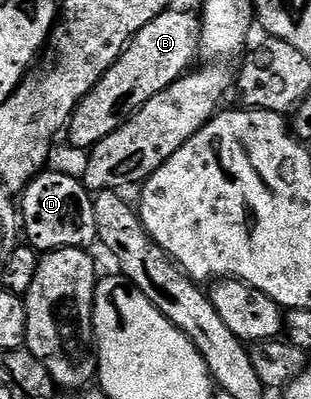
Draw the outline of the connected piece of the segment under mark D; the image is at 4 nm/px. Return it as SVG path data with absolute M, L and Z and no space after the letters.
M44 170L21 193L21 231L26 246L46 253L70 247L90 248L99 238L92 192L83 185L82 178L63 171Z

